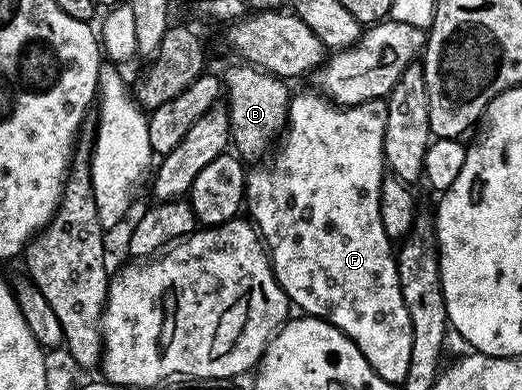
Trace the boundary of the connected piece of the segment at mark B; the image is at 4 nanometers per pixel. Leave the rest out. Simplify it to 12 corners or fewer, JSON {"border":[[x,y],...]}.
{"border":[[250,64],[221,74],[231,142],[259,160],[293,94]]}

